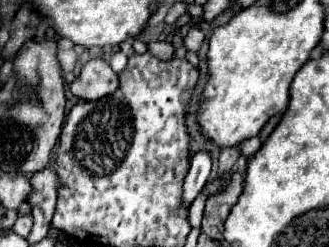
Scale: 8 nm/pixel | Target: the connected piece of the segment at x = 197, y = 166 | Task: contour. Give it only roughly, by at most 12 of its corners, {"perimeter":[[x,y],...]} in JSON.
{"perimeter":[[201,151],[191,159],[183,185],[187,202],[205,187],[211,173],[211,157]]}

